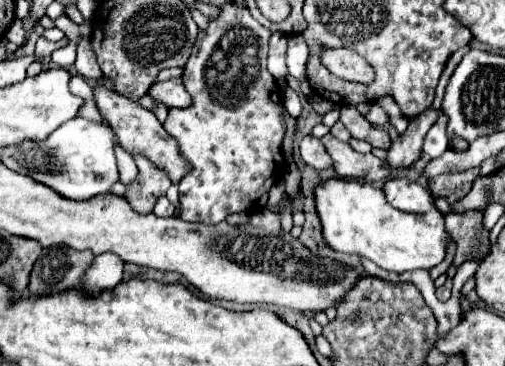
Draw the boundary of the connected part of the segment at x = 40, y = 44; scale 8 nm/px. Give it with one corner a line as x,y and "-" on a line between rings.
39,39
39,41
37,41
37,47
35,47
35,55
37,55
37,57
47,57
47,55
51,55
55,49
65,47
67,43
69,43
69,39
61,39
61,41
57,41
57,43
47,41
47,39

